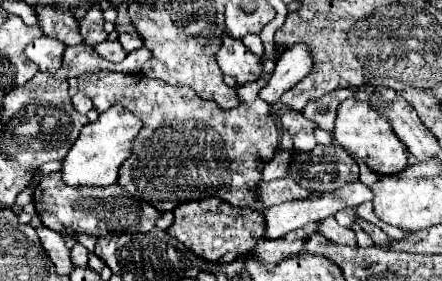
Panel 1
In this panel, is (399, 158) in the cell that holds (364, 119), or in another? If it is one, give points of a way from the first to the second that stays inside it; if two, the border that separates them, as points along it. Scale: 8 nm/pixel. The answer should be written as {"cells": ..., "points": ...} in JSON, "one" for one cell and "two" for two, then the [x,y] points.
{"cells":"one","points":[[378,142]]}

